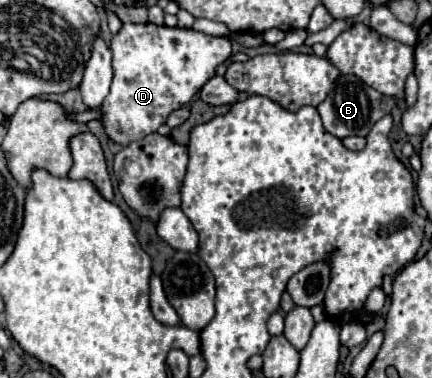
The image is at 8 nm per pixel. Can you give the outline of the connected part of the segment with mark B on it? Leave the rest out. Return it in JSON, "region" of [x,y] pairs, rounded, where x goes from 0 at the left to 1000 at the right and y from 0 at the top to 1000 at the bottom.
{"region":[[[782,201],[755,265],[736,280],[736,296],[750,339],[792,370],[801,360],[847,360],[884,307],[903,302],[917,265],[917,254],[884,254],[875,238],[847,228],[838,212],[829,212],[829,201]]]}

